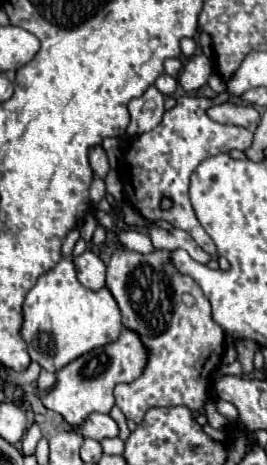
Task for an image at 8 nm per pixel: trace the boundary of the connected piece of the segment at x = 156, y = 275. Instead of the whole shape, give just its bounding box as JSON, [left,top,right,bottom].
[106,250,224,424]

